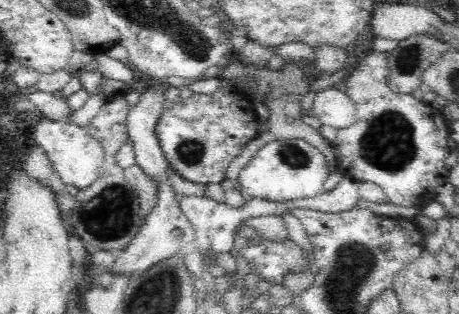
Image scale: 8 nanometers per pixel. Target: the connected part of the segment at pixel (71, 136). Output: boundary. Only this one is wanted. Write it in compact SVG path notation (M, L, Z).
M41 119L34 126L34 141L47 153L52 167L58 172L64 184L84 189L95 183L104 163L104 148L100 140L88 132L88 128L74 122L60 122Z

